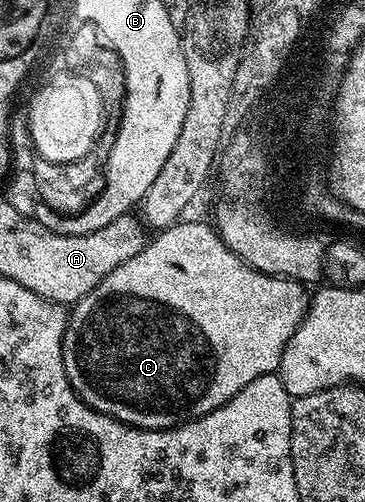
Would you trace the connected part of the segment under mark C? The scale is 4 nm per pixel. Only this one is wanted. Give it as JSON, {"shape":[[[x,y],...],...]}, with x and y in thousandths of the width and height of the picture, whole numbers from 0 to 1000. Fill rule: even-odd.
{"shape":[[[499,436],[466,456],[444,456],[430,472],[411,478],[370,508],[370,516],[348,516],[348,524],[326,524],[282,564],[271,564],[249,582],[208,608],[197,610],[189,624],[189,641],[178,647],[178,673],[173,675],[173,731],[195,771],[211,781],[211,791],[238,811],[249,811],[263,823],[293,827],[318,839],[334,839],[373,855],[474,855],[515,839],[545,835],[600,811],[611,811],[677,763],[710,755],[734,743],[759,743],[770,733],[775,699],[808,667],[819,643],[847,620],[849,586],[836,586],[838,570],[822,560],[803,560],[792,552],[745,552],[729,544],[712,544],[707,536],[688,534],[666,516],[655,516],[605,480],[592,454],[581,446],[559,448],[551,440],[518,440]]]}

